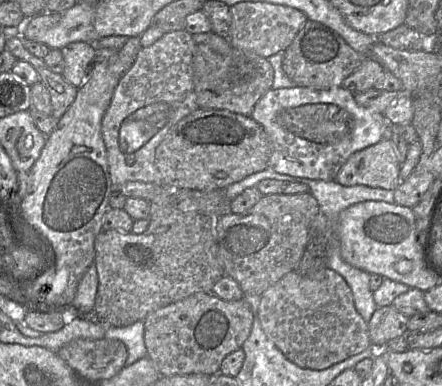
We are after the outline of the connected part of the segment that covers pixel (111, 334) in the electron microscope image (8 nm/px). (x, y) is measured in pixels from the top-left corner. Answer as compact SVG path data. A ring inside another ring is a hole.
M139 320L128 326L109 326L105 338L121 341L127 350L126 365L147 356L144 342L144 321Z

